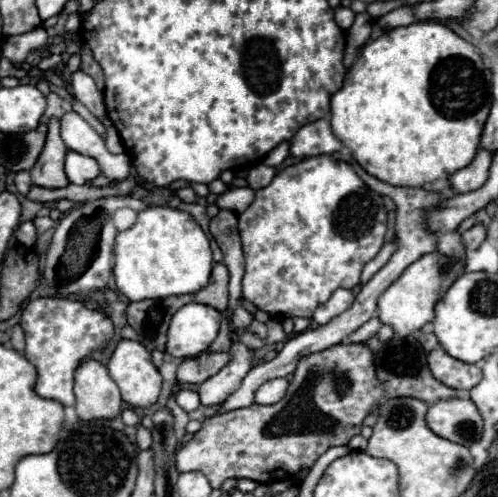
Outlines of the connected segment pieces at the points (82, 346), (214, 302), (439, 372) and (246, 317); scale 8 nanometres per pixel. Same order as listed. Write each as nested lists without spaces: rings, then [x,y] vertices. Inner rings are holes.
[[[40,297],[26,305],[20,319],[22,329],[26,331],[26,359],[36,367],[36,395],[44,399],[54,399],[64,407],[74,405],[74,371],[84,357],[94,349],[102,349],[114,333],[114,325],[100,311],[90,311],[84,303],[70,299]]]
[[[216,263],[212,269],[212,277],[208,287],[200,289],[196,295],[198,303],[210,305],[224,313],[228,309],[228,269],[224,263]]]
[[[434,333],[420,335],[420,343],[426,351],[430,371],[438,381],[442,381],[444,385],[448,385],[452,389],[466,389],[466,391],[470,391],[474,385],[480,383],[480,379],[482,379],[480,367],[450,357],[442,349],[442,345],[438,343]]]
[[[236,307],[234,313],[232,313],[232,321],[230,321],[230,327],[232,331],[238,331],[238,329],[248,329],[248,325],[252,323],[252,315],[244,309],[244,307]]]

